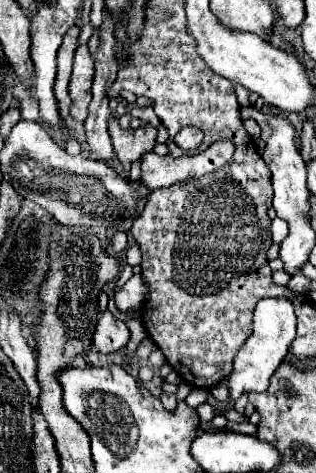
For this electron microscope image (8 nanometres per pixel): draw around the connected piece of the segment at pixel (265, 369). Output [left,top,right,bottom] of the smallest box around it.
[229,297,295,401]

